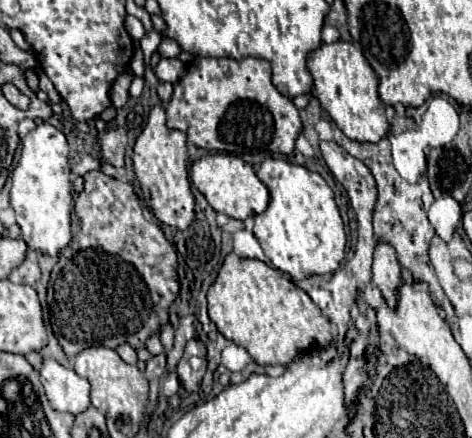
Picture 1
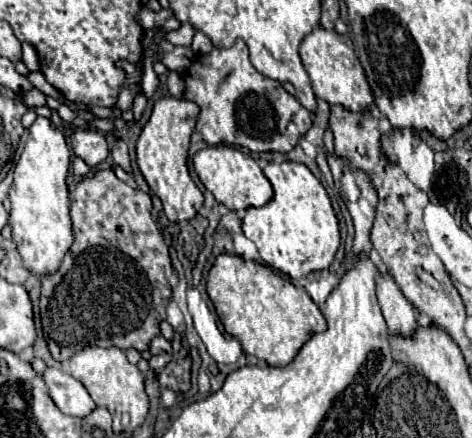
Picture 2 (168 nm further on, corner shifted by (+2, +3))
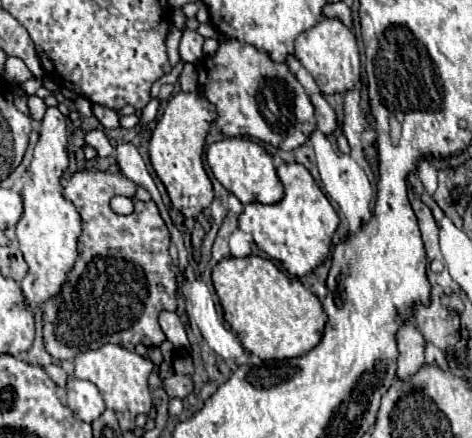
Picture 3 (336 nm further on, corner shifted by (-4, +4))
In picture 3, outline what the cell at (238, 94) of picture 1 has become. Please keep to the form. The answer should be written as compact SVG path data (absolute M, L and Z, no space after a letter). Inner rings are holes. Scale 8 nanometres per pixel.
M224 40L210 60L196 64L196 72L200 92L216 106L218 118L214 124L224 136L242 136L272 144L280 150L294 150L316 128L314 106L296 76L286 64L272 62L250 44Z

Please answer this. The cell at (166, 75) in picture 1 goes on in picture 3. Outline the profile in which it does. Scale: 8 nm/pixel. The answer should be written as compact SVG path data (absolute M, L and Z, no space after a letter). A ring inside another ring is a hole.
M184 30L182 40L180 40L180 58L182 62L198 62L202 54L202 42L204 38L196 30Z

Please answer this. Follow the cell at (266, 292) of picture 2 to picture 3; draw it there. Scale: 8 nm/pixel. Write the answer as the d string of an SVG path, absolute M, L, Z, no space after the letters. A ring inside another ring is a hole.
M224 258L214 266L212 282L226 322L250 354L256 354L262 360L298 358L320 342L328 322L320 300L298 280L280 272L268 258Z

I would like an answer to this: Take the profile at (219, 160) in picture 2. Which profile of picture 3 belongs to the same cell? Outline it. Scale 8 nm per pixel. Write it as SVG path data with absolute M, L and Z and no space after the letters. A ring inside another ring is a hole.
M226 138L220 142L214 142L206 150L206 162L210 170L214 172L216 180L230 192L234 194L242 204L276 204L284 196L282 182L274 170L270 154L256 142L248 138Z

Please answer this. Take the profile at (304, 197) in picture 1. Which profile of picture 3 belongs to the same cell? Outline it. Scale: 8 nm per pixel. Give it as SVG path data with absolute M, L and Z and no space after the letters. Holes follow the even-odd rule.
M282 164L276 168L280 182L284 184L284 198L276 204L246 204L238 218L240 230L252 234L256 246L292 276L300 278L312 272L330 256L330 246L340 218L312 174L302 164Z

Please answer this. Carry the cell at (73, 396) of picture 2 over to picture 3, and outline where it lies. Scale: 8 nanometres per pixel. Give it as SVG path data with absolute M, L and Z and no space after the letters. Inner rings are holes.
M68 378L66 392L68 392L68 406L74 414L74 418L78 418L78 420L94 422L106 410L98 388L88 380Z

